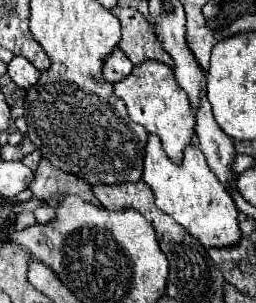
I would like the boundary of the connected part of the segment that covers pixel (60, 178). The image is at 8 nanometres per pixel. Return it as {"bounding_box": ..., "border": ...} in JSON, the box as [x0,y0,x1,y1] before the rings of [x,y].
{"bounding_box":[29,159,101,205],"border":[[[41,159],[39,161],[39,167],[35,171],[35,179],[29,183],[29,191],[37,197],[37,199],[53,199],[53,197],[59,197],[65,195],[65,193],[71,193],[71,195],[77,195],[93,205],[101,205],[93,191],[91,191],[91,185],[85,183],[83,179],[77,179],[77,175],[69,175],[61,169],[55,169],[49,159]]]}

